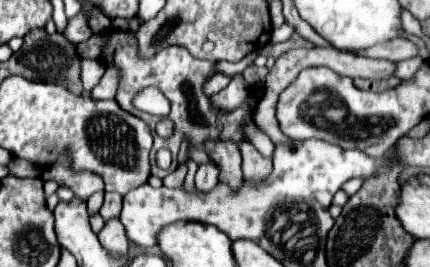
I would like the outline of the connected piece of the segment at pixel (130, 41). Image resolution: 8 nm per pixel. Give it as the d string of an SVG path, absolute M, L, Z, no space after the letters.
M111 30L109 32L109 46L103 50L101 54L101 60L107 62L107 64L115 64L117 68L121 68L121 88L117 92L117 102L121 104L121 108L127 108L127 112L139 116L141 120L145 120L149 124L149 128L155 128L157 122L161 120L159 116L153 116L153 114L147 114L147 112L141 112L133 106L133 98L147 86L155 86L159 88L165 98L171 102L171 118L175 122L175 132L171 138L157 138L155 134L155 144L153 144L153 152L161 150L161 148L169 148L171 154L173 154L173 166L169 170L161 170L161 168L153 168L151 174L153 176L159 176L159 178L165 178L167 174L171 174L175 168L177 168L177 154L179 154L179 148L181 148L181 142L185 138L189 138L189 144L191 146L201 146L205 144L207 140L231 140L235 144L239 142L247 142L247 134L245 134L245 126L249 120L253 120L253 112L255 112L255 106L259 102L259 94L255 88L251 88L251 94L247 96L247 100L235 108L233 112L221 112L219 108L213 106L213 100L211 96L207 96L203 92L203 84L215 74L215 66L217 62L215 60L201 60L201 58L195 58L191 56L185 48L181 46L169 46L165 48L163 52L159 52L159 56L151 58L151 60L143 60L137 56L137 48L135 48L135 34L133 32L117 32L117 30Z

